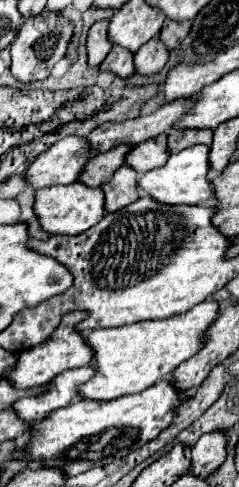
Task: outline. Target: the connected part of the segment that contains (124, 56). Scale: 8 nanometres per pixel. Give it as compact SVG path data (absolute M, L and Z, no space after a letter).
M114 46L106 60L100 64L100 70L110 70L122 78L128 78L134 74L134 54L126 48Z

